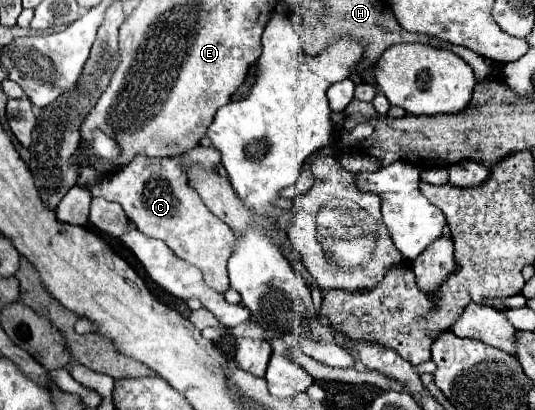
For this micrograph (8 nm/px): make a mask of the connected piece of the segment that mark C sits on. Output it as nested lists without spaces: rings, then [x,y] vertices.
[[[200,145],[181,156],[172,158],[138,156],[120,172],[114,172],[102,178],[100,182],[96,182],[90,188],[90,192],[92,196],[102,196],[110,202],[118,202],[142,234],[164,240],[178,258],[202,270],[204,284],[208,288],[216,292],[226,292],[230,288],[226,262],[234,252],[236,236],[222,220],[218,220],[204,206],[198,192],[190,186],[186,168],[194,164],[196,160],[208,170],[217,170],[221,163],[221,154],[214,146]]]

